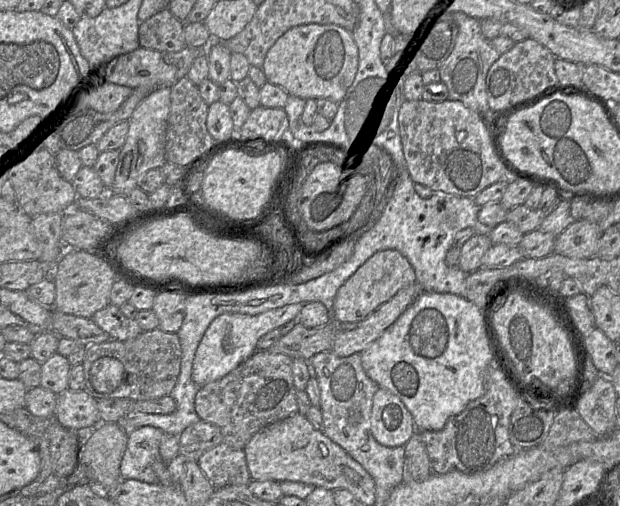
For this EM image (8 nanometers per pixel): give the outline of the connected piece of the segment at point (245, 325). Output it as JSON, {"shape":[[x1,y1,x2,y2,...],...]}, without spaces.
{"shape":[[295,303,258,315,223,313,214,318,195,352,192,365,193,381,200,387,227,375,256,351,260,337,291,320,298,320,302,307,303,304]]}

